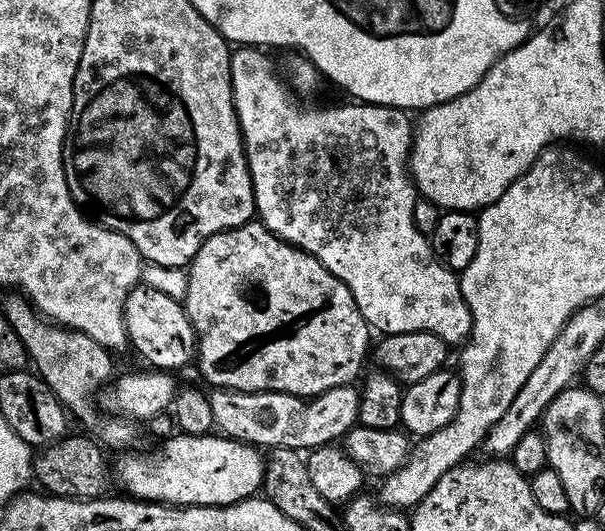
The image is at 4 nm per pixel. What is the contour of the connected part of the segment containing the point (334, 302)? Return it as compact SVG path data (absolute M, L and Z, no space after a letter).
M254 220L243 224L234 230L224 230L215 236L211 236L199 248L193 261L187 267L189 279L187 280L187 292L183 299L183 305L187 316L191 320L194 332L197 333L197 357L196 369L201 369L201 374L210 383L210 387L218 390L242 390L243 392L255 392L256 390L274 390L284 394L294 394L300 398L313 398L317 394L327 392L331 388L347 386L358 381L362 373L361 365L365 362L365 353L370 353L369 334L371 328L365 322L365 317L359 312L355 304L355 296L351 296L351 288L343 284L315 256L311 256L305 250L284 242L279 236L275 236L268 228L261 225L260 221Z

